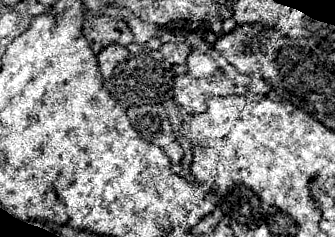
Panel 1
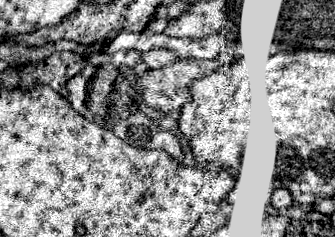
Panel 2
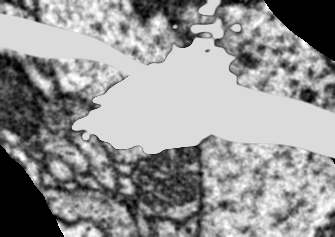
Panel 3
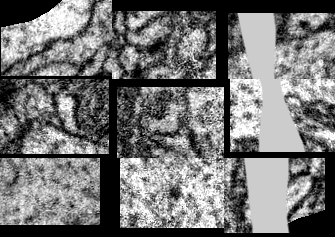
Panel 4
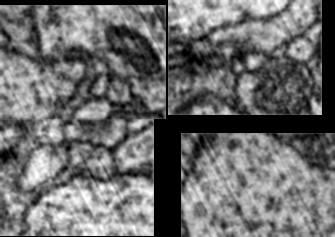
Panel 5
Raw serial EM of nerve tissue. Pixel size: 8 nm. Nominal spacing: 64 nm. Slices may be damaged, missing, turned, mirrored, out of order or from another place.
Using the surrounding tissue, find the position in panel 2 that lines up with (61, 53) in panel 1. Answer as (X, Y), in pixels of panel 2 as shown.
(35, 108)

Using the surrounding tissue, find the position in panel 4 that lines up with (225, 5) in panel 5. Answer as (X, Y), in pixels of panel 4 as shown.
(28, 37)

